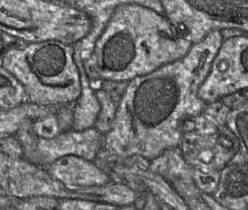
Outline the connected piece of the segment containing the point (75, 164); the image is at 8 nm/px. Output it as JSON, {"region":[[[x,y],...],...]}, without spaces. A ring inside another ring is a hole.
{"region":[[[74,155],[57,159],[46,170],[51,177],[67,186],[103,186],[112,181],[111,175],[93,161]]]}

